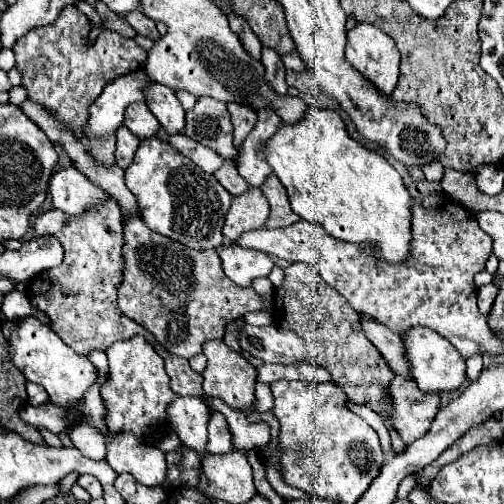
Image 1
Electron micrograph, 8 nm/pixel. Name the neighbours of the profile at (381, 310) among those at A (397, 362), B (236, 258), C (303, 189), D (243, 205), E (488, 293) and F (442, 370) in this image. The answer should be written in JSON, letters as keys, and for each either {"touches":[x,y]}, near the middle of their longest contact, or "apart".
{"A":{"touches":[378,322]},"B":{"touches":[247,248]},"C":{"touches":[410,245]},"D":{"touches":[242,233]},"E":{"touches":[477,304]},"F":{"touches":[440,336]}}

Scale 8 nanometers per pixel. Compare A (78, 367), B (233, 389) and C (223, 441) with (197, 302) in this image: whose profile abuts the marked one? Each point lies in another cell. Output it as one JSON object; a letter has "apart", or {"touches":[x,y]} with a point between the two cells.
{"A":"apart","B":{"touches":[210,340]},"C":"apart"}

